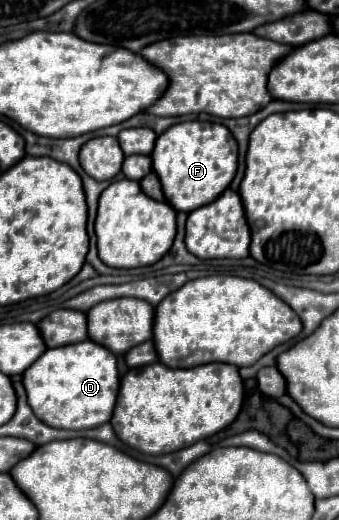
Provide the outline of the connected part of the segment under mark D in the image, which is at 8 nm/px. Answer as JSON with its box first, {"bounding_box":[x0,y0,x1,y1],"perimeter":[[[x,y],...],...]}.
{"bounding_box":[23,339,119,429],"perimeter":[[[91,339],[47,349],[29,371],[23,375],[29,405],[33,413],[57,429],[93,429],[107,423],[113,415],[113,407],[119,395],[119,369],[117,357]]]}

